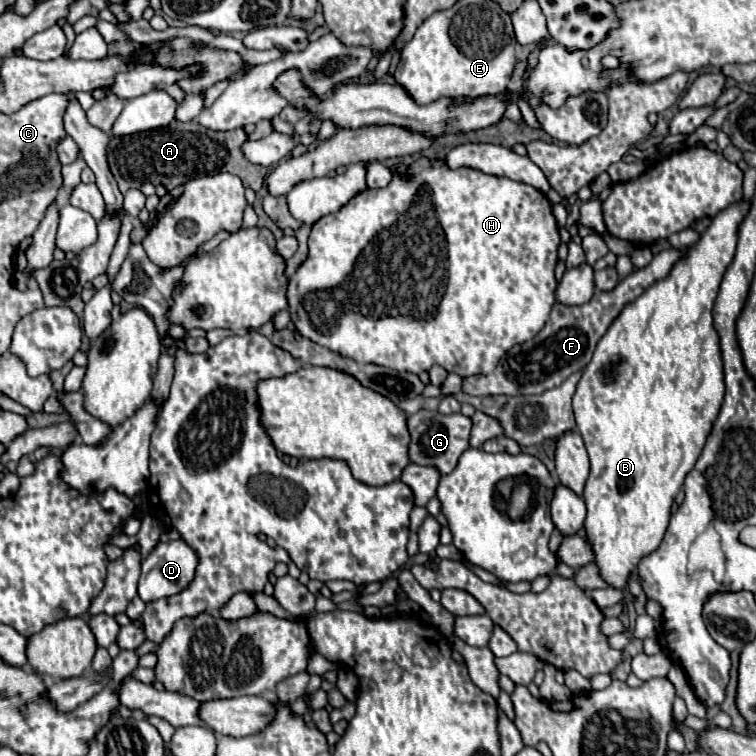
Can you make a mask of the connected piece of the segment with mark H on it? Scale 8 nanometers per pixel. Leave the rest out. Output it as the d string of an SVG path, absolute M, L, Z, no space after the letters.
M421 157L419 161L409 165L409 179L401 179L399 175L393 175L389 187L381 191L365 189L359 195L355 195L337 213L325 215L313 225L313 231L309 235L309 257L289 279L289 311L301 335L305 335L307 339L323 347L329 347L331 351L337 351L339 355L355 359L357 363L373 363L373 365L389 367L395 371L409 371L409 373L421 373L421 371L429 371L431 365L441 365L447 371L453 371L461 377L491 373L499 363L499 359L513 345L533 339L545 325L549 311L555 305L557 281L553 277L553 269L557 263L559 243L561 239L559 239L555 217L551 213L551 203L535 187L507 177L487 175L483 171L469 169L469 167L451 171L439 161L429 163L429 159Z

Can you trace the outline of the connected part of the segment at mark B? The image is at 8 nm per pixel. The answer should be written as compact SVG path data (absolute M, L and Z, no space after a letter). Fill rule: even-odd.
M737 201L733 205L729 205L725 211L717 213L711 219L711 225L701 233L699 241L693 243L691 247L683 249L683 255L675 261L675 265L671 267L669 275L665 279L655 281L651 287L647 287L635 301L627 303L623 307L623 311L619 313L619 317L611 323L611 327L607 329L607 333L601 337L601 341L597 343L597 349L593 353L593 359L589 363L589 367L583 371L583 377L577 385L577 391L573 395L573 413L575 413L575 421L577 421L577 429L583 437L583 443L587 447L589 459L591 459L591 473L589 473L589 481L585 485L585 493L583 493L583 501L587 505L587 519L585 519L585 531L587 531L587 539L593 543L593 553L597 555L597 567L603 575L603 579L613 587L613 589L625 589L627 577L631 571L637 569L637 563L641 557L645 557L647 553L655 551L665 535L665 529L669 525L669 515L671 515L671 503L677 495L677 491L681 489L685 475L693 469L697 457L701 455L701 449L705 445L705 439L711 431L711 425L719 413L723 395L725 395L725 381L723 381L723 361L721 361L721 347L719 347L719 335L713 327L713 305L719 293L719 285L723 281L723 275L727 271L727 267L731 265L733 257L735 257L735 247L737 247L737 233L739 233L739 225L743 223L743 219L749 213L751 203L749 201Z

